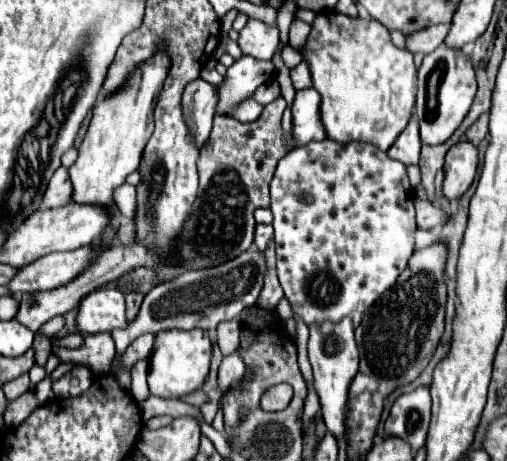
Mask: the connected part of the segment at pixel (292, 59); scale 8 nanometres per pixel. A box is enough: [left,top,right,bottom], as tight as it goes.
[282,45,302,69]

